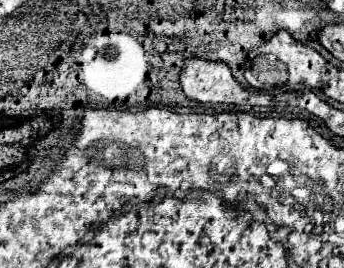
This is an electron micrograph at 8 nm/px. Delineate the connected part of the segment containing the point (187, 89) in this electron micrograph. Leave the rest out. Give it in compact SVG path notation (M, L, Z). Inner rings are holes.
M188 57L180 71L180 85L188 99L200 103L258 105L258 97L252 93L248 95L248 91L230 75L230 67L224 61ZM248 97L252 97L252 101Z

